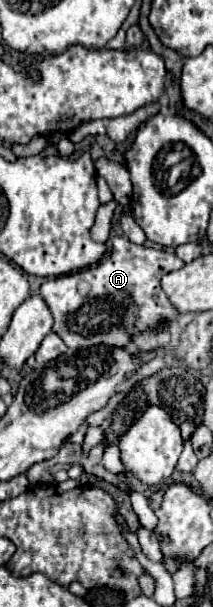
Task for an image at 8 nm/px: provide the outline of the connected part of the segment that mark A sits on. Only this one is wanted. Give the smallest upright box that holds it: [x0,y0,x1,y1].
[40,236,184,350]

